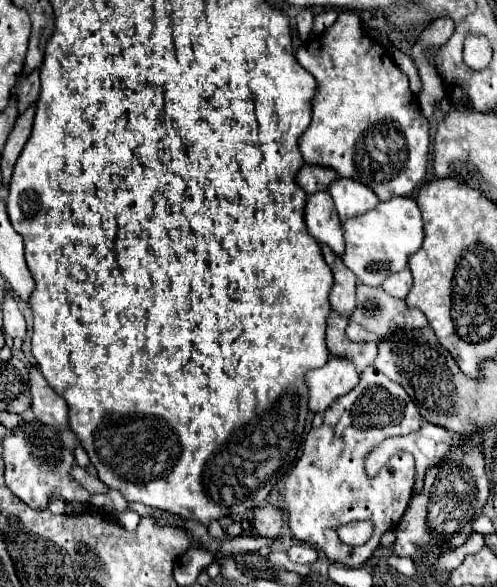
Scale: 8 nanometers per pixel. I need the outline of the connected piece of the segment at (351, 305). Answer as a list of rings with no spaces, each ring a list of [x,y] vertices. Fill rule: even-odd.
[[[322,245],[322,255],[334,273],[334,287],[330,291],[332,311],[350,317],[356,309],[356,277],[326,245]]]

